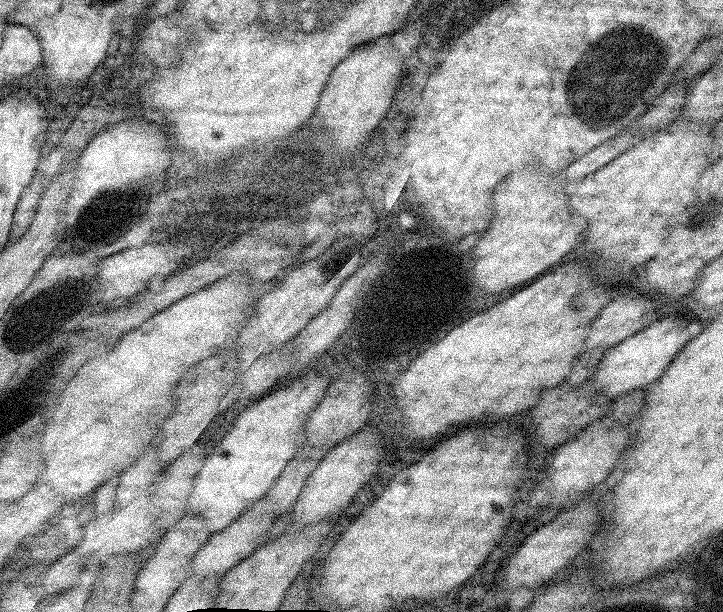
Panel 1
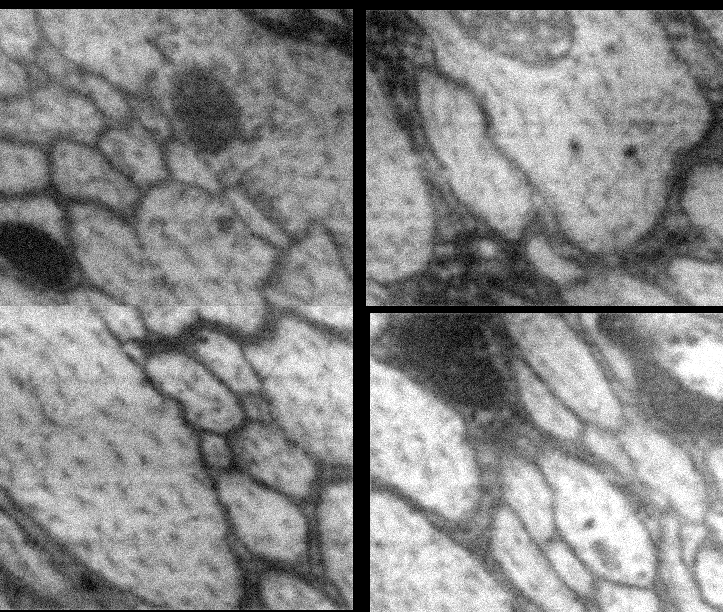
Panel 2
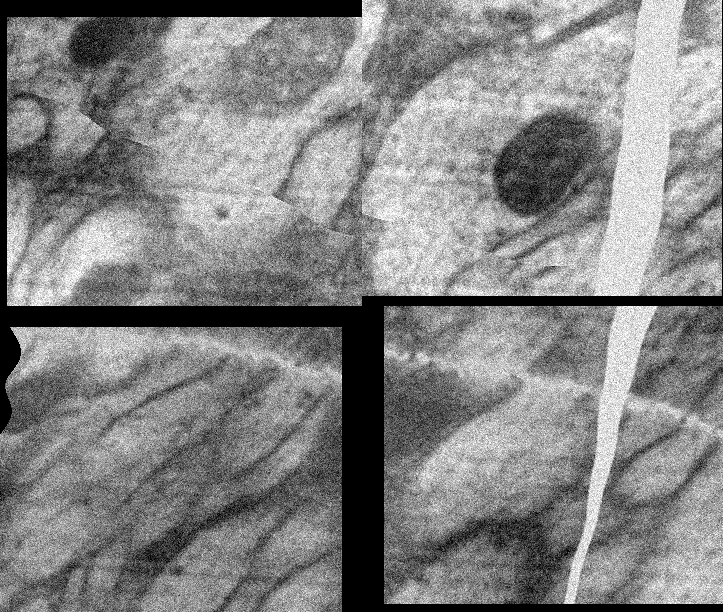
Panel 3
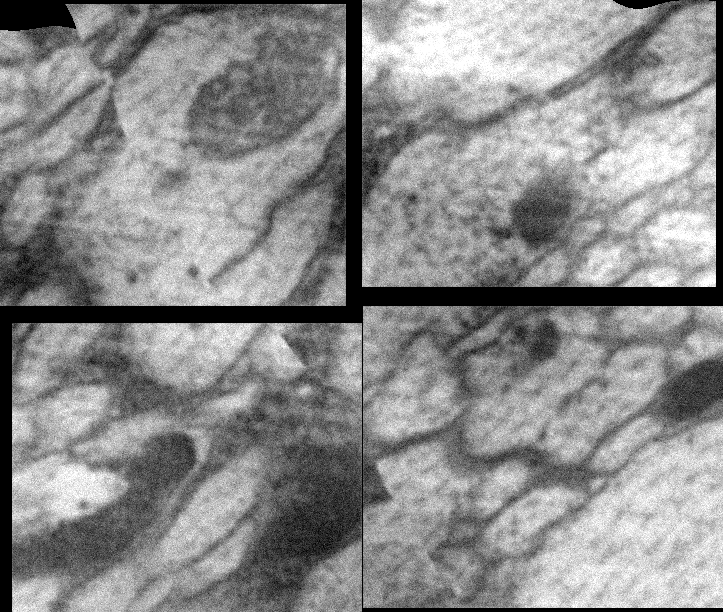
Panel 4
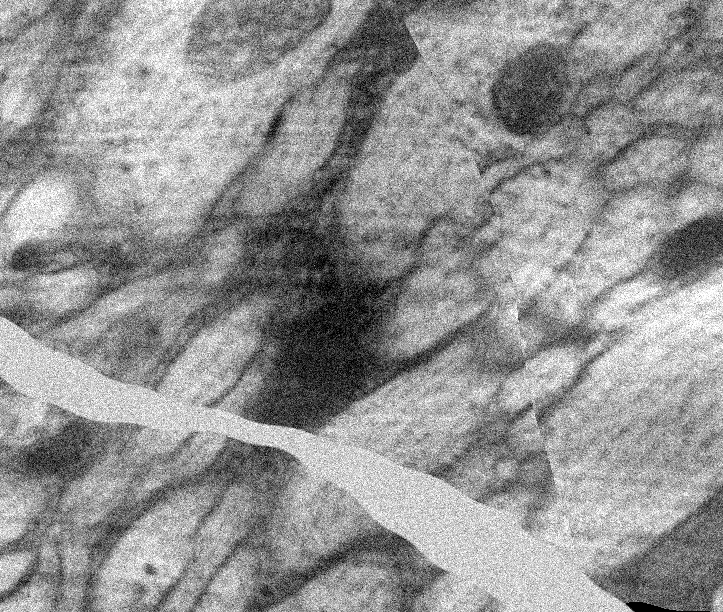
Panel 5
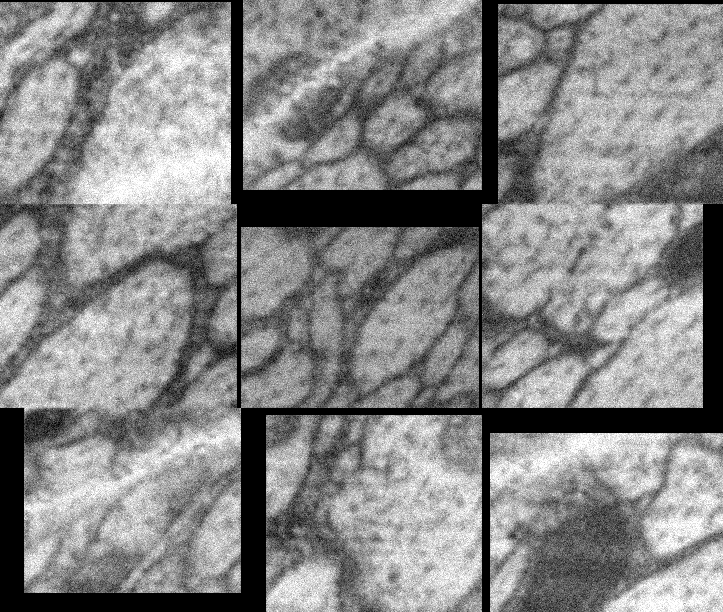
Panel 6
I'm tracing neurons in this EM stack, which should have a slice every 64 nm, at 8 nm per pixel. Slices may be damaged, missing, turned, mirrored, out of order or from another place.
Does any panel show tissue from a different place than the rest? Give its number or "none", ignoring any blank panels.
none

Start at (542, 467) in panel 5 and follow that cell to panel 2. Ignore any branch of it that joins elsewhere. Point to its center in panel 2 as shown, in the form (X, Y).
(216, 453)

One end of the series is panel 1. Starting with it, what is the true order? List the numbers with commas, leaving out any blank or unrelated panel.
1, 3, 6, 5, 2, 4

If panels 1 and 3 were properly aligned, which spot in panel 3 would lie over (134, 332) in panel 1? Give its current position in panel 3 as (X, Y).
(127, 416)

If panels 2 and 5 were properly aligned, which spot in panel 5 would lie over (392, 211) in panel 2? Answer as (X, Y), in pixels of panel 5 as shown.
(375, 208)

